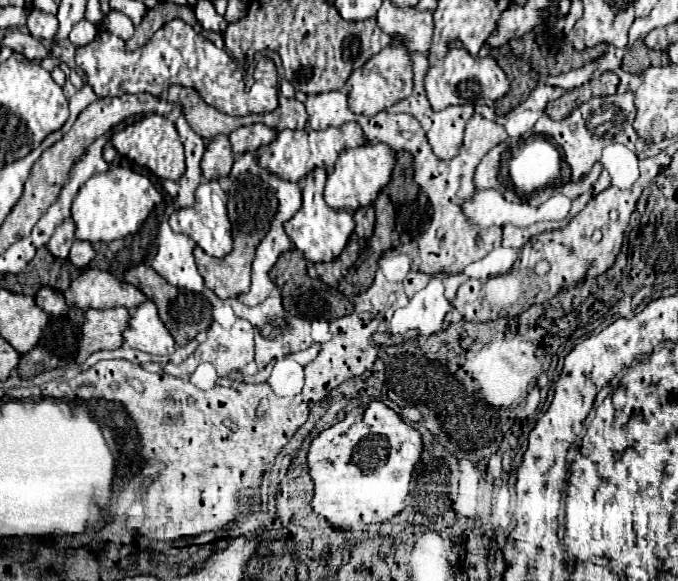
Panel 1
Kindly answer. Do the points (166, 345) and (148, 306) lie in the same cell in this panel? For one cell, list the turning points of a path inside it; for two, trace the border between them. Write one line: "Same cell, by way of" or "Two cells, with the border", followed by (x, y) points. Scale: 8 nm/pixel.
Same cell, by way of (147, 326)

